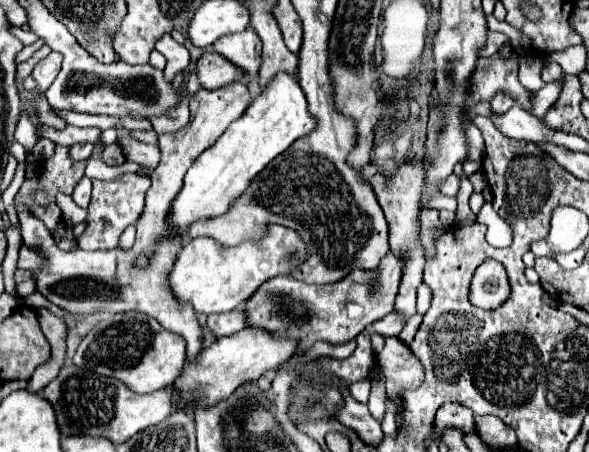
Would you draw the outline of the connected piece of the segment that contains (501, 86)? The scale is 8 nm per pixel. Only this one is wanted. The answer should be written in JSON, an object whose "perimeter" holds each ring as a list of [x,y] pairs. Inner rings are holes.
{"perimeter":[[[517,52],[509,54],[509,58],[495,54],[491,58],[481,58],[477,64],[477,70],[471,78],[471,90],[469,98],[473,102],[491,100],[497,92],[507,92],[517,98],[517,104],[523,110],[529,110],[529,90],[521,88],[521,82],[517,80]],[[495,64],[495,72],[493,72]]]}

